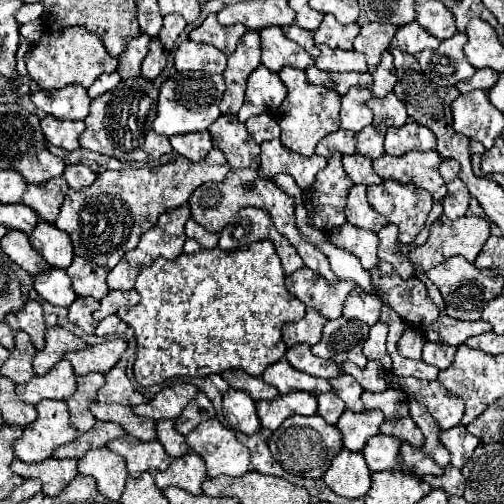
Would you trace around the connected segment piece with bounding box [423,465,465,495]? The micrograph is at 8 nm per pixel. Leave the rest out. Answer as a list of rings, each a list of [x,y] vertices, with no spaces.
[[[447,465],[445,473],[439,477],[425,475],[423,481],[427,481],[433,489],[435,487],[443,489],[447,495],[463,495],[463,489],[465,489],[465,477],[463,477],[461,469],[455,469],[453,465]]]

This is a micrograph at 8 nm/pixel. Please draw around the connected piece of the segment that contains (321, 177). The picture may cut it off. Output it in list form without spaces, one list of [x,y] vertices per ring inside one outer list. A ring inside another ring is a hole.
[[[333,153],[327,167],[317,173],[315,185],[303,193],[303,203],[307,207],[311,223],[329,233],[345,223],[345,203],[353,181],[345,175],[341,165],[341,153]]]

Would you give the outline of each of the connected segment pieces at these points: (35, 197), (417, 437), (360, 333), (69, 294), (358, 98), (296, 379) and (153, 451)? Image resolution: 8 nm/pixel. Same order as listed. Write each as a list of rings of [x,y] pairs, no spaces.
[[[55,177],[41,185],[27,185],[23,203],[29,205],[33,211],[37,211],[37,215],[43,221],[55,223],[67,189],[69,189],[69,185],[67,185],[67,181],[63,181],[63,177]]]
[[[401,417],[401,419],[385,421],[385,423],[381,425],[381,433],[383,433],[383,435],[399,437],[399,439],[403,439],[405,443],[411,443],[411,445],[415,445],[415,447],[423,447],[423,443],[425,443],[425,437],[423,437],[421,429],[411,421],[411,417]]]
[[[339,317],[327,321],[323,327],[323,339],[313,347],[313,353],[321,359],[331,359],[337,365],[345,361],[353,361],[357,367],[367,363],[363,355],[363,343],[367,339],[369,327],[359,319]]]
[[[47,269],[35,275],[35,291],[51,305],[69,307],[77,295],[71,289],[71,279],[63,269]]]
[[[351,87],[345,97],[341,97],[341,129],[361,131],[363,127],[371,125],[373,113],[367,107],[367,101],[373,97],[369,89]]]
[[[285,357],[279,359],[277,363],[269,365],[261,377],[265,383],[273,385],[279,393],[307,391],[307,393],[319,395],[319,393],[331,391],[331,383],[327,379],[317,379],[317,377],[311,377],[311,375],[295,369],[293,365],[289,365],[289,361]]]
[[[123,435],[115,441],[111,441],[107,445],[107,449],[119,453],[125,457],[127,461],[127,469],[129,475],[133,479],[137,479],[141,473],[149,471],[149,469],[159,469],[165,471],[167,465],[173,463],[173,459],[165,453],[163,445],[159,441],[151,441],[151,443],[143,443],[131,435]]]

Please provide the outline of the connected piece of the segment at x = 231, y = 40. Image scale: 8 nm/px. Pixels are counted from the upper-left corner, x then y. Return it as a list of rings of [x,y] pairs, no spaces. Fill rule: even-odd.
[[[209,15],[199,27],[195,27],[189,33],[189,39],[195,43],[207,43],[213,45],[217,49],[221,49],[225,55],[231,55],[237,47],[237,41],[243,37],[247,29],[243,29],[243,25],[231,25],[231,27],[223,27],[217,23],[215,15]]]

